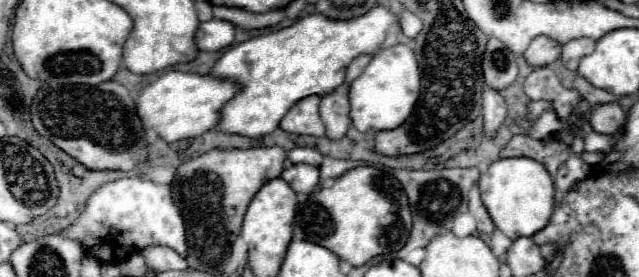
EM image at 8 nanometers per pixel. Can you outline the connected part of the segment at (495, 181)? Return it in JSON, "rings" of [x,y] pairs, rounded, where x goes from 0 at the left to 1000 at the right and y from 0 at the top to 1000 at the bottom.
{"rings":[[[784,570],[772,585],[762,621],[753,628],[750,686],[772,809],[800,866],[834,852],[856,816],[865,773],[865,650],[853,599],[831,570]]]}

